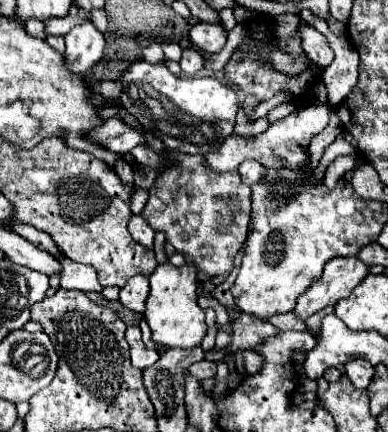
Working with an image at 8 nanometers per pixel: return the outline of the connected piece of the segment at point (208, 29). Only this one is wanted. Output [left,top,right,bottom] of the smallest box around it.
[190,23,226,53]

